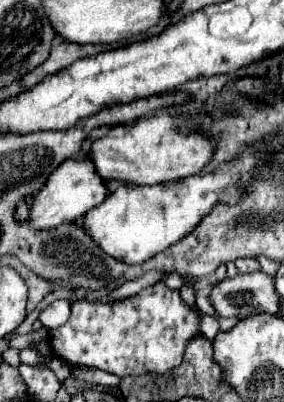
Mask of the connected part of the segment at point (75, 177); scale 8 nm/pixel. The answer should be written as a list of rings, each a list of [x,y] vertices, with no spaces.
[[[66,160],[62,162],[44,184],[42,190],[30,200],[28,206],[28,218],[26,224],[30,224],[36,230],[56,228],[64,222],[76,222],[82,218],[90,208],[98,206],[106,198],[106,186],[104,180],[96,174],[96,168],[90,160]]]

